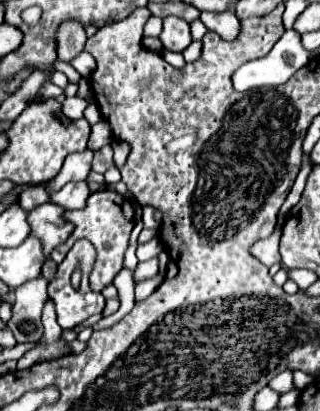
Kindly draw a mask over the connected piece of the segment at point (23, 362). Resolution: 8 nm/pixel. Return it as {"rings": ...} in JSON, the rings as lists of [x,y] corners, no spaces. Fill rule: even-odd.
{"rings":[[[47,300],[45,308],[43,308],[43,318],[45,318],[45,322],[51,322],[51,324],[43,324],[45,326],[45,334],[43,334],[39,346],[33,346],[29,352],[23,354],[23,358],[17,362],[19,370],[29,368],[35,362],[61,358],[61,356],[71,352],[69,344],[61,338],[63,336],[63,328],[57,324],[57,314],[55,314],[55,308],[53,308],[51,300]]]}

